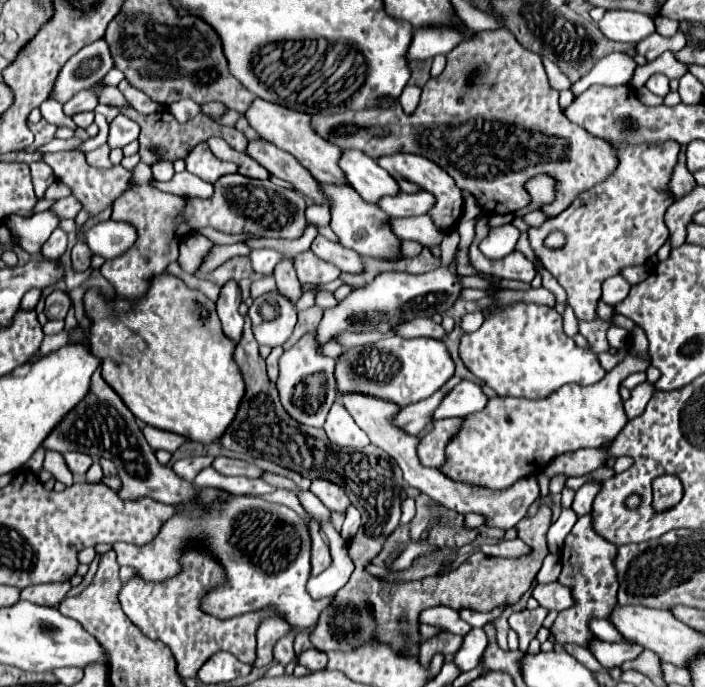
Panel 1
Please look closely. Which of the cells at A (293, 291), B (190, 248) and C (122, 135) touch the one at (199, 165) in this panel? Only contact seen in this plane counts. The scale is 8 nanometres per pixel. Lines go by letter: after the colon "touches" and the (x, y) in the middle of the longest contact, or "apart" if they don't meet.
A: apart
B: apart
C: apart

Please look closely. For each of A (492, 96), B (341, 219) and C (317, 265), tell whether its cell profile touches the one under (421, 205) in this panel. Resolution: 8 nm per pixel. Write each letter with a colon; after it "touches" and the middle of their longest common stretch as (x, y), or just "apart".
A: apart
B: touches (382, 210)
C: apart

